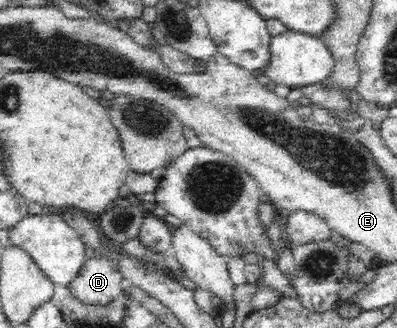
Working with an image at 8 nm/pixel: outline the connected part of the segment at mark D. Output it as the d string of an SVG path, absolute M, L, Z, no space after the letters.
M100 255L87 259L68 285L71 294L88 305L110 303L122 294L123 275L110 260Z

